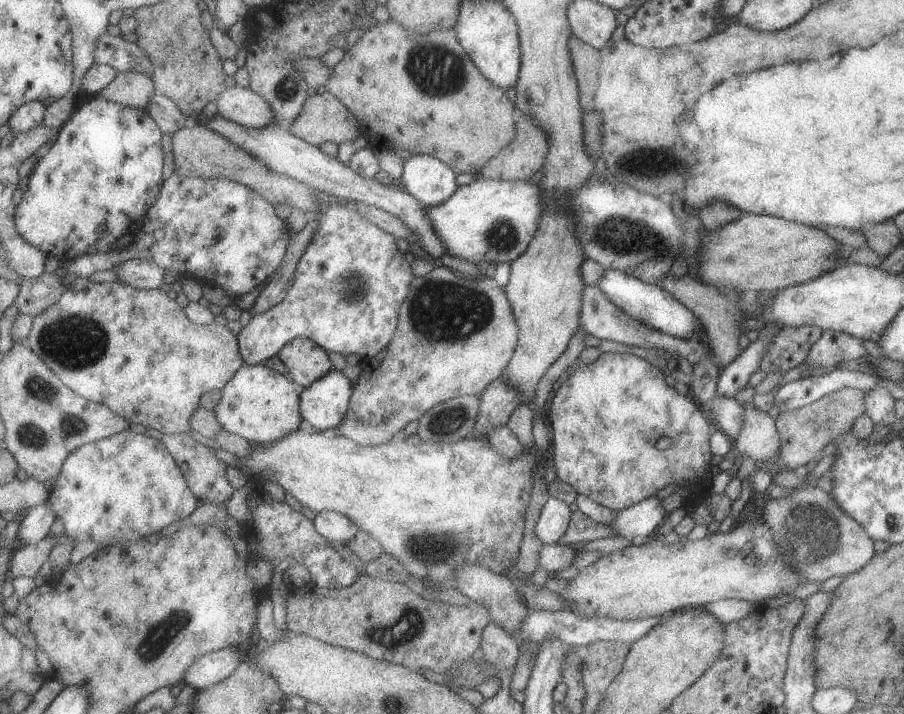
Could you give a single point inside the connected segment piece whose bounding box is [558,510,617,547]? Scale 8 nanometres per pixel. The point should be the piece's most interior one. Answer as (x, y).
(583, 529)

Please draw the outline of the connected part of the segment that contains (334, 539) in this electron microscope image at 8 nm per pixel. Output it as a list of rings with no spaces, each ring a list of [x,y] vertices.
[[[324,511],[314,519],[317,531],[333,544],[347,543],[360,532],[359,526],[345,514],[336,511]]]

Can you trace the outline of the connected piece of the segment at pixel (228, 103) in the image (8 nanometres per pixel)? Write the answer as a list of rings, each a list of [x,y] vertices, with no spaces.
[[[234,86],[215,101],[217,114],[248,128],[261,129],[276,123],[276,115],[268,101],[251,88]]]

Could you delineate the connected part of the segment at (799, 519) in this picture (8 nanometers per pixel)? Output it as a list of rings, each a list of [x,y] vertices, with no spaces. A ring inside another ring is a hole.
[[[814,483],[796,488],[788,497],[769,499],[760,518],[771,530],[776,551],[782,555],[784,563],[800,575],[802,582],[813,583],[831,577],[847,576],[867,565],[874,556],[874,541],[855,520],[839,508],[829,493],[822,492]]]

